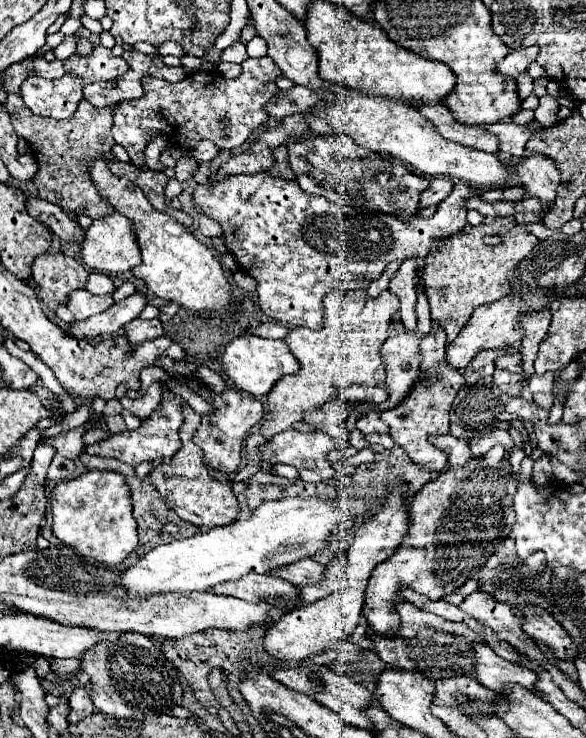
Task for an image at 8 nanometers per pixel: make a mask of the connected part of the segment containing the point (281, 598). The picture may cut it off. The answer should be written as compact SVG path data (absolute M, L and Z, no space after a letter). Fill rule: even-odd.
M248 574L236 582L222 582L208 588L206 592L234 596L246 602L260 602L260 600L276 602L276 606L282 606L286 612L296 608L296 604L300 602L296 586L278 576L260 576L260 574Z

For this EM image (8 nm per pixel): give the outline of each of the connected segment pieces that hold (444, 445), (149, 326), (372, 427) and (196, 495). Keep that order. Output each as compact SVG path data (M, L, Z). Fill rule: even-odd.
M446 434L446 438L436 438L436 446L440 446L440 450L446 450L450 466L464 466L472 458L468 444L450 434Z
M136 318L136 320L128 322L128 326L124 326L124 334L126 334L126 340L128 340L130 348L136 350L142 342L160 338L164 334L164 330L162 330L162 322L158 318L156 320Z
M368 412L368 416L362 416L358 422L356 422L356 428L360 428L363 434L386 434L389 432L388 426L380 420L380 416L376 412Z
M184 406L184 424L180 428L182 450L172 458L172 464L158 466L148 474L148 482L156 488L156 492L166 500L168 508L174 510L182 520L198 526L198 528L216 528L228 526L238 520L240 504L230 490L230 484L214 480L200 464L204 464L202 450L192 442L192 436L200 424L200 414L196 414L190 406Z

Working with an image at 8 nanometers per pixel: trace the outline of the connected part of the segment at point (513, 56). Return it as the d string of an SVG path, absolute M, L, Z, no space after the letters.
M536 46L512 50L496 68L498 68L498 72L502 72L504 76L516 78L518 74L526 72L526 68L536 60L536 56L538 56L538 48L536 48Z

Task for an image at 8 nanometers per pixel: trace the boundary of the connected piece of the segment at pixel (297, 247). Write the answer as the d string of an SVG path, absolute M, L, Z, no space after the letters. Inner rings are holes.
M262 172L262 176L268 178L262 178L264 182L256 182L256 176L258 174L228 176L212 188L208 188L206 182L200 182L194 190L194 202L204 210L208 218L222 224L222 236L228 250L240 262L242 272L256 278L258 304L262 312L276 322L290 324L292 328L306 326L312 330L320 330L324 326L324 296L330 294L330 290L338 286L344 290L360 290L366 282L378 280L390 262L426 258L432 252L432 244L438 246L466 226L464 198L468 198L468 194L476 194L474 190L468 190L468 186L456 184L450 196L446 196L438 204L434 216L424 218L420 214L414 214L412 218L404 220L394 214L382 214L354 206L338 206L322 196L306 194L294 180L280 180Z

